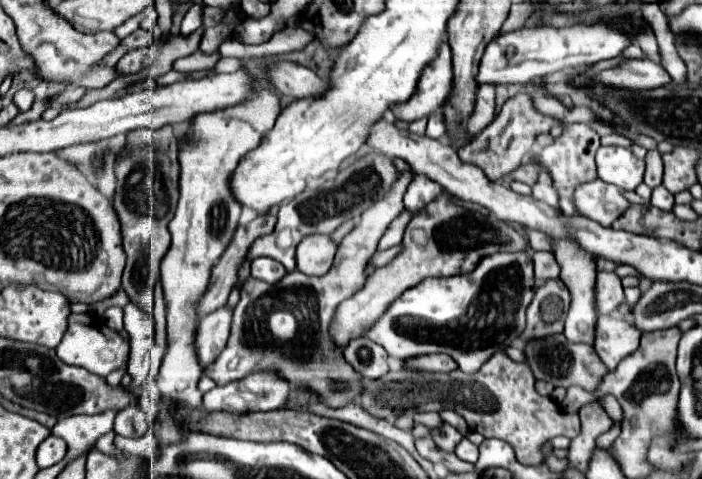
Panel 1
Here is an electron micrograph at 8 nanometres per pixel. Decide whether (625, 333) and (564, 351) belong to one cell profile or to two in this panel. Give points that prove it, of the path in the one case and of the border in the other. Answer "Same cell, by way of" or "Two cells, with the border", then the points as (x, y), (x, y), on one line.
Two cells, with the border (593, 345), (596, 354), (600, 357), (600, 360), (611, 371)

